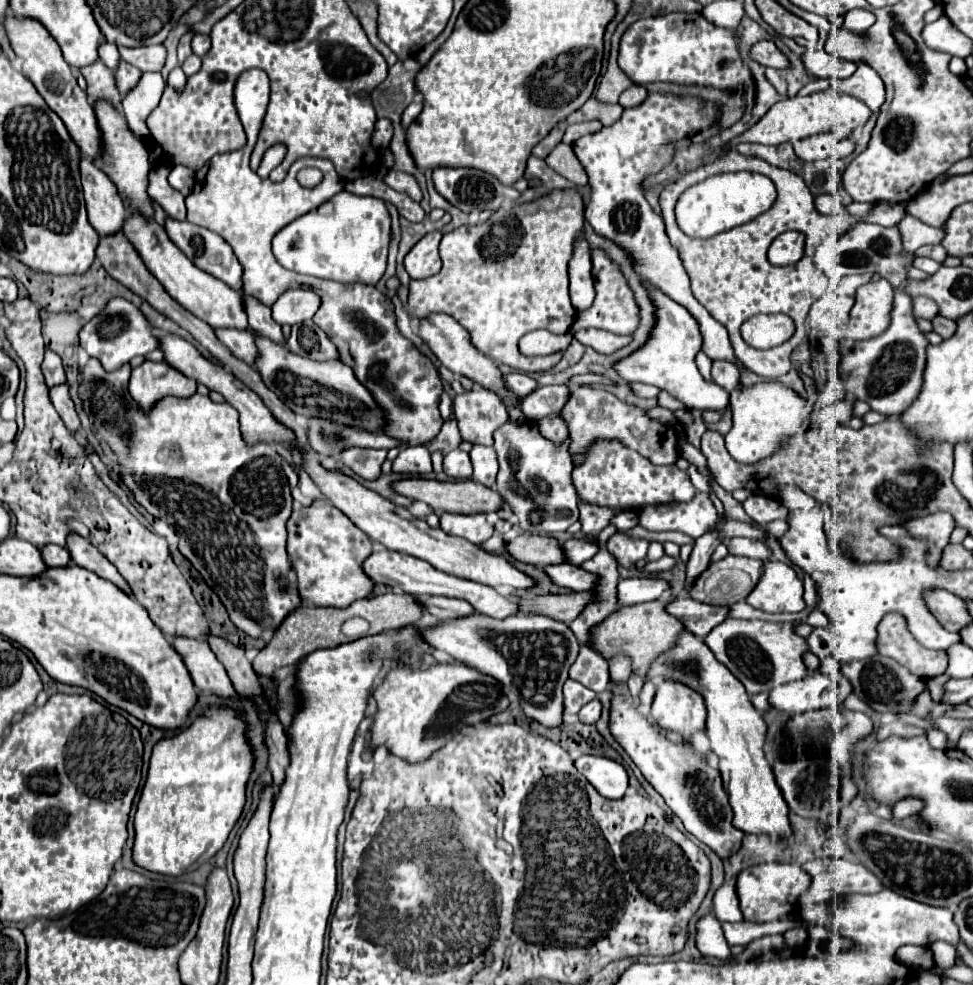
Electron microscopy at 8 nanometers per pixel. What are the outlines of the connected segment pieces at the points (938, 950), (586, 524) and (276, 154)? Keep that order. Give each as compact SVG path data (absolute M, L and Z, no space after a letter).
M934 942L930 948L934 952L936 966L940 966L940 968L952 968L956 964L956 948L952 944Z
M578 502L580 508L580 522L582 522L582 534L590 536L594 532L600 532L610 524L610 520L622 512L622 510L608 510L604 506L590 506L590 502Z
M282 144L272 146L272 148L264 154L264 160L262 160L260 168L258 168L258 176L260 176L260 178L268 178L268 174L282 162L284 154L286 154L286 148L284 148Z

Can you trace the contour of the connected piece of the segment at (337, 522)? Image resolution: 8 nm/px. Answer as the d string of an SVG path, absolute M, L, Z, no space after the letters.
M318 498L308 508L296 508L288 520L288 556L296 572L302 602L320 608L346 608L372 592L372 580L362 572L362 562L372 554L370 538L330 502Z

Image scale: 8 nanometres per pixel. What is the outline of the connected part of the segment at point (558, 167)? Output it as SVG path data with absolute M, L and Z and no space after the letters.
M558 144L552 154L546 158L546 164L558 172L560 176L568 178L572 184L576 184L578 188L588 184L588 176L584 174L584 168L580 166L580 162L574 158L574 150L568 144Z

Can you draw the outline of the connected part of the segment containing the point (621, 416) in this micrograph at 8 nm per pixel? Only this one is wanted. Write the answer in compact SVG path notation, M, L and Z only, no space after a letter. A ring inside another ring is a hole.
M592 386L572 388L570 396L568 396L564 408L558 412L558 416L564 418L564 422L568 426L568 434L570 434L568 450L570 450L570 458L572 458L574 466L584 462L592 444L596 444L598 440L616 440L616 438L624 446L628 446L630 450L636 450L640 456L644 456L646 460L650 460L656 466L676 464L676 460L680 458L678 436L672 426L666 426L658 420L648 418L646 410L632 406L628 402L622 402L614 394L610 394L602 388L592 388ZM598 410L602 410L602 412Z

